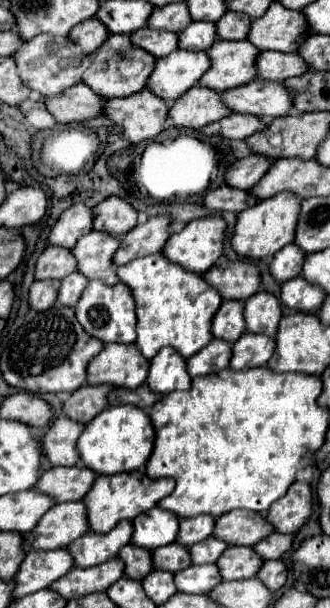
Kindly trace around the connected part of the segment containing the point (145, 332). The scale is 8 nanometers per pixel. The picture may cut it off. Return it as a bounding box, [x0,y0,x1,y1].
[117,253,223,359]

